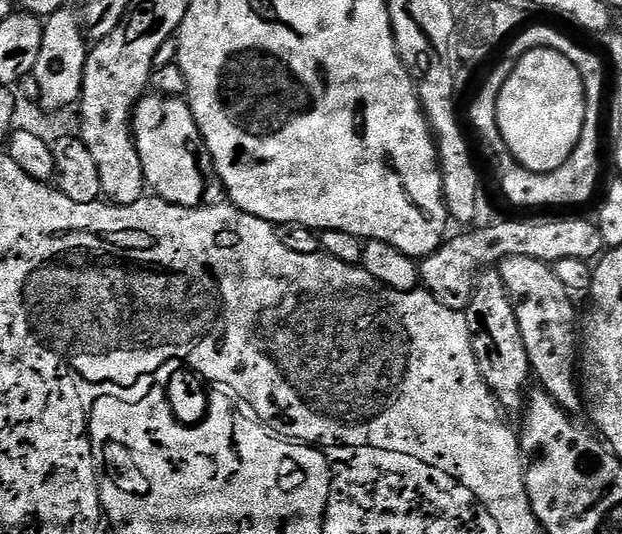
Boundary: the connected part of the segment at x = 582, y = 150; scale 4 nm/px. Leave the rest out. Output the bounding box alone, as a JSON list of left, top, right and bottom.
[470,24,605,209]

